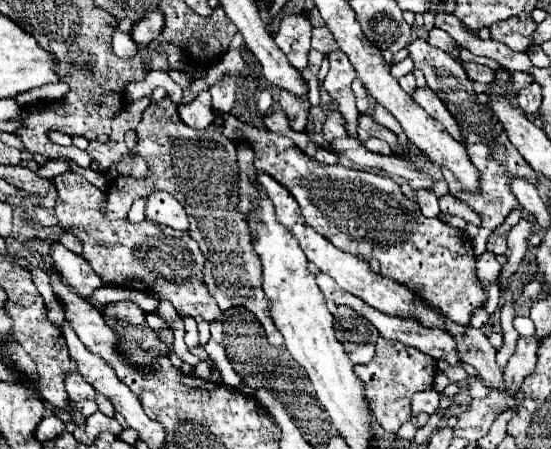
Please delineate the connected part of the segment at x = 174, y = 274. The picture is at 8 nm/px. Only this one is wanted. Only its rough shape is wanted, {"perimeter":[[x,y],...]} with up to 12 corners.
{"perimeter":[[89,181],[57,205],[105,285],[167,299],[199,325],[223,315],[187,231],[107,221]]}

